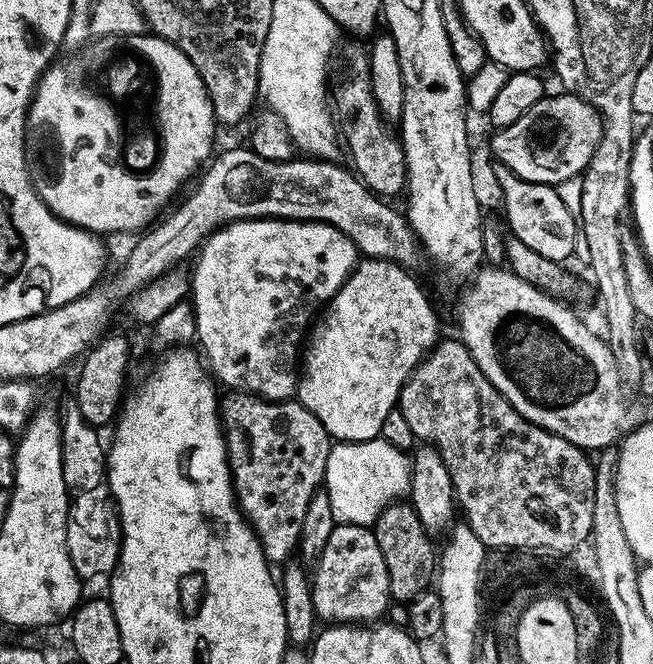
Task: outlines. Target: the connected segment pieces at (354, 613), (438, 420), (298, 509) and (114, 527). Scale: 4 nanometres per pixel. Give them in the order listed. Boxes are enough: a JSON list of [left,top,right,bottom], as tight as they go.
[[311,524,390,624],[398,338,595,554],[222,390,333,566],[67,484,123,581]]

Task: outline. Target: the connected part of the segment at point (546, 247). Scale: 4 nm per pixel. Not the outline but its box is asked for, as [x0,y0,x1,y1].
[495,166,578,262]

